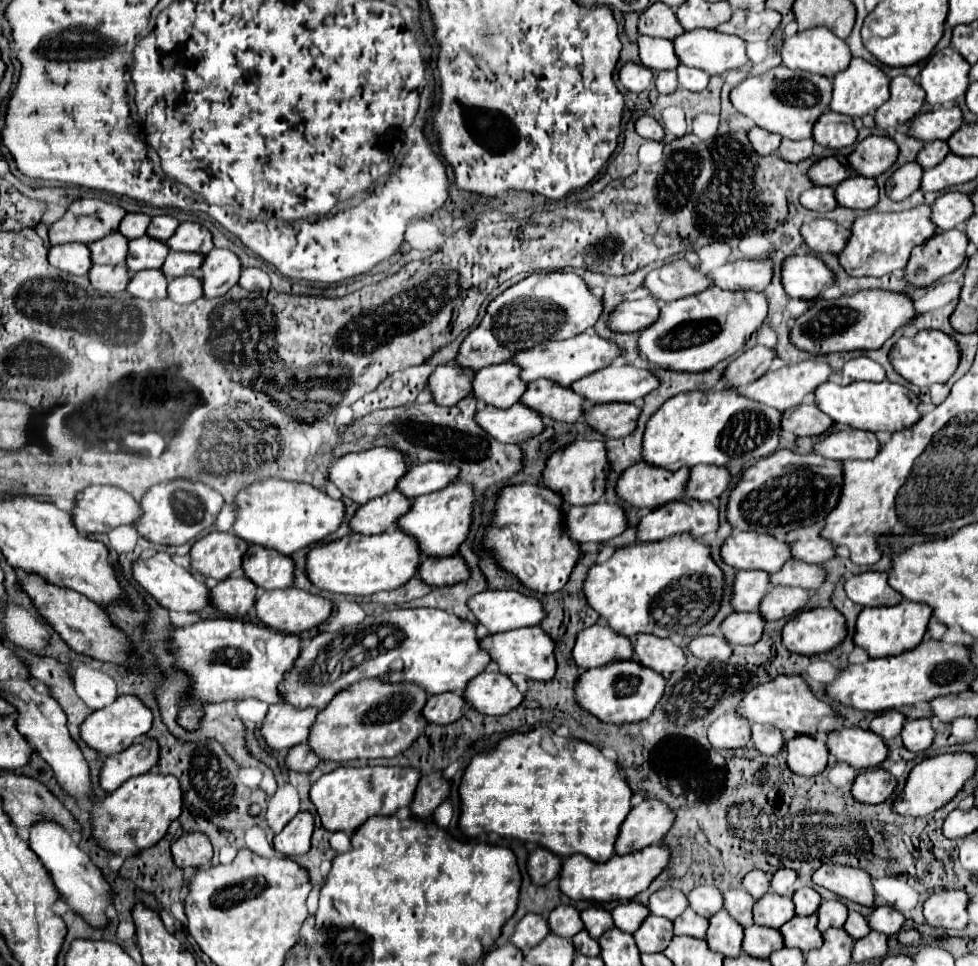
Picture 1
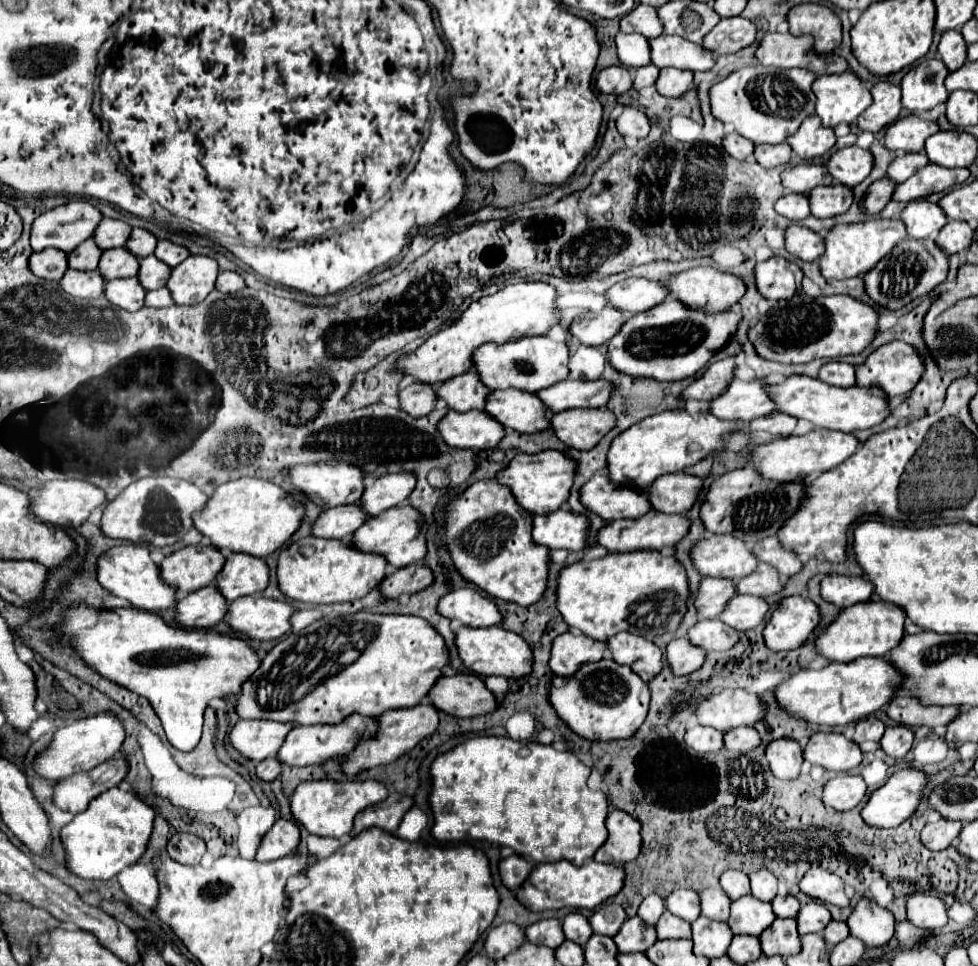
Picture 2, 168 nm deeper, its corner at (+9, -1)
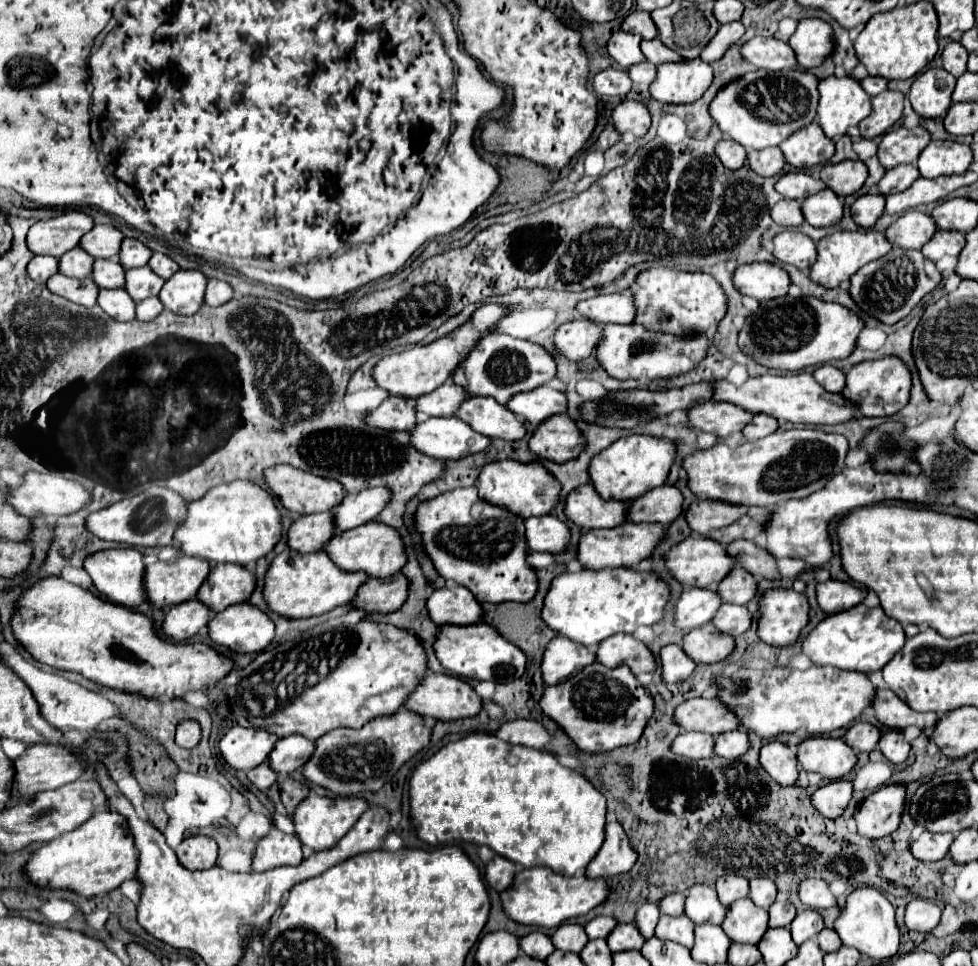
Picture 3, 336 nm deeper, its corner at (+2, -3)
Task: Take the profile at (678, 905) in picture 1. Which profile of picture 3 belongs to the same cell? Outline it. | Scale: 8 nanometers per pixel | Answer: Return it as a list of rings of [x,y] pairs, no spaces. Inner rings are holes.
[[[644,903],[638,911],[636,911],[636,925],[640,929],[640,933],[644,933],[646,939],[650,939],[654,935],[654,929],[658,925],[660,919],[660,907],[652,905],[652,903]]]

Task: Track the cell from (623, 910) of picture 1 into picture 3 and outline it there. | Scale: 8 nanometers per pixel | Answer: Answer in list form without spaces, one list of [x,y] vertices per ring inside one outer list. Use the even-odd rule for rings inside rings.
[[[594,917],[588,925],[586,925],[586,935],[590,939],[598,939],[598,937],[608,937],[608,933],[612,933],[612,929],[618,925],[618,921],[612,921],[612,917]]]

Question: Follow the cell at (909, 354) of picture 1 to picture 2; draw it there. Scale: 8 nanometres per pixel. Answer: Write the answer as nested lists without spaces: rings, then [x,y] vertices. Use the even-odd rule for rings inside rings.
[[[887,343],[873,351],[863,365],[857,367],[855,379],[857,387],[879,387],[889,399],[897,395],[907,395],[917,385],[917,375],[921,375],[923,361],[917,351],[905,343]]]

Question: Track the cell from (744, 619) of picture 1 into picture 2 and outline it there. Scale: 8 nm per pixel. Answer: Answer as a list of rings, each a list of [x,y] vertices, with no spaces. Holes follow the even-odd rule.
[[[719,619],[699,621],[687,631],[687,639],[701,647],[703,651],[727,651],[739,641],[739,631],[733,631],[733,627],[723,627]]]

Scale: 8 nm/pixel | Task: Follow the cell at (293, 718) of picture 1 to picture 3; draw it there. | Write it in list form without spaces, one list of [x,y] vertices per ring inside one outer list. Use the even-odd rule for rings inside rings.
[[[234,725],[220,739],[218,747],[222,759],[230,767],[250,771],[268,759],[268,753],[276,747],[276,741],[278,737],[272,737],[272,733],[264,733],[262,729],[244,729],[240,725]]]

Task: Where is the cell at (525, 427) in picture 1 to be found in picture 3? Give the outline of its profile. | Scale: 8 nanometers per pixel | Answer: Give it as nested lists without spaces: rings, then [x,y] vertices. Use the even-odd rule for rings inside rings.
[[[430,417],[412,429],[412,445],[436,459],[462,459],[476,449],[488,449],[490,437],[480,437],[472,433],[470,425],[464,425],[458,417]]]

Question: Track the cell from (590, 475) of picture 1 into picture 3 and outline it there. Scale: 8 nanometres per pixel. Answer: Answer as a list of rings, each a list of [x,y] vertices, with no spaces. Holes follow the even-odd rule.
[[[514,459],[488,463],[482,469],[476,485],[480,489],[480,497],[484,497],[486,501],[490,501],[494,505],[506,507],[508,511],[512,511],[514,515],[520,515],[524,519],[534,517],[534,515],[548,515],[558,505],[560,491],[562,491],[560,481],[538,461],[520,463]]]

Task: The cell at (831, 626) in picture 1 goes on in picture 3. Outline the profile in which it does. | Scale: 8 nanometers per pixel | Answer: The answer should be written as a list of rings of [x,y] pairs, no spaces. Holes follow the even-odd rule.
[[[770,589],[764,593],[760,605],[760,639],[774,647],[794,645],[800,637],[800,631],[810,621],[808,597],[804,593],[796,593],[794,589]]]

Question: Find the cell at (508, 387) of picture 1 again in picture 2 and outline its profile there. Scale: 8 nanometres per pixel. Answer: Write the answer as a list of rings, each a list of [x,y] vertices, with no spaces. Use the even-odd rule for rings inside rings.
[[[467,371],[463,375],[457,375],[453,379],[447,379],[445,383],[439,383],[437,399],[443,399],[445,405],[453,411],[481,411],[481,403],[485,403],[485,395],[489,395],[489,389],[477,379],[475,371]]]

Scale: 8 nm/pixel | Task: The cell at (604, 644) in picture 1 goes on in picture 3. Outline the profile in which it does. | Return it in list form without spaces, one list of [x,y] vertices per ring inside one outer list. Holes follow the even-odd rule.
[[[554,637],[542,659],[542,679],[548,685],[558,685],[568,681],[580,669],[592,665],[596,661],[596,651],[584,645],[576,645],[576,641],[568,641],[566,637]]]

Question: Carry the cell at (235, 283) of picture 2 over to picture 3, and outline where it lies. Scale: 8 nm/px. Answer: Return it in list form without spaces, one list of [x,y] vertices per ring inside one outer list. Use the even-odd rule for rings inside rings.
[[[210,279],[208,287],[206,287],[206,303],[216,307],[222,305],[226,301],[230,301],[234,297],[234,289],[228,281],[220,281],[220,279]]]

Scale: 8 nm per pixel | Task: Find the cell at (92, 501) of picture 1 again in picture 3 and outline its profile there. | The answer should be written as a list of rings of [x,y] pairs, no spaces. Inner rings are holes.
[[[28,471],[24,475],[24,483],[20,487],[10,489],[8,501],[10,501],[10,505],[14,505],[14,509],[18,513],[24,513],[26,517],[36,517],[36,515],[64,517],[64,515],[72,515],[72,513],[78,513],[84,507],[88,507],[90,501],[92,501],[92,495],[78,481],[58,477],[58,475],[50,475],[50,473]]]

